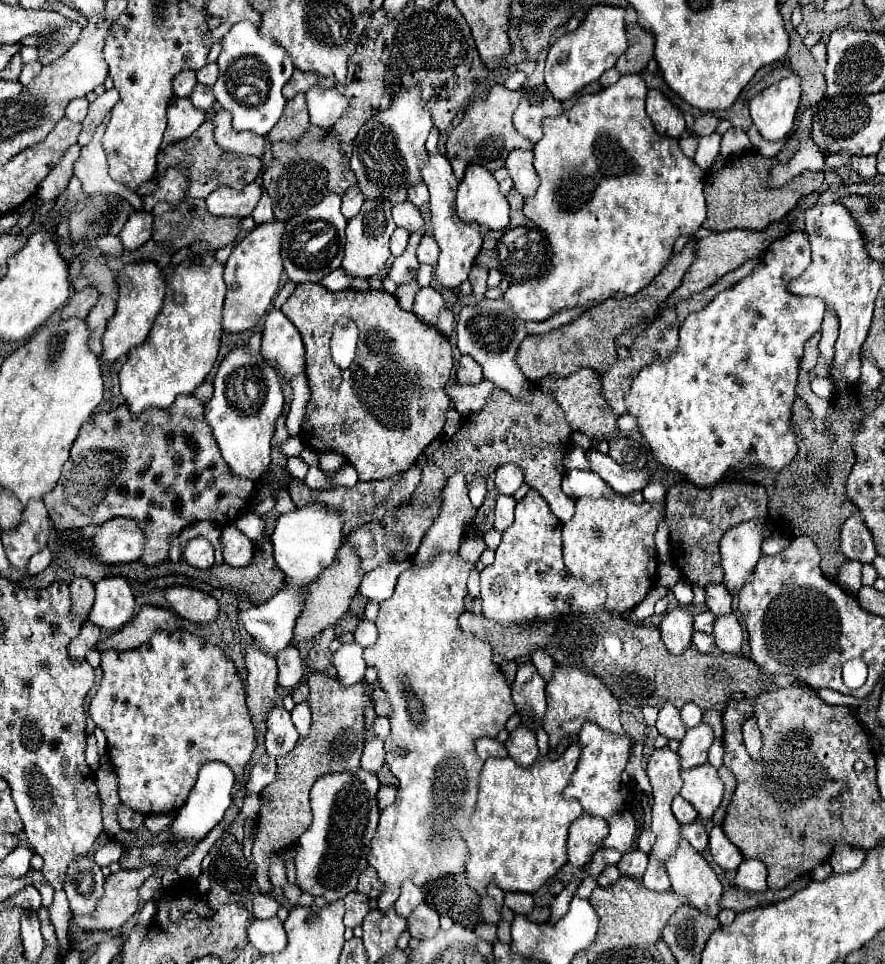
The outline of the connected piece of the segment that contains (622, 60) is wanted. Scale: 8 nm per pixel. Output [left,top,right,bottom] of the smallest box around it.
[615,25,653,75]

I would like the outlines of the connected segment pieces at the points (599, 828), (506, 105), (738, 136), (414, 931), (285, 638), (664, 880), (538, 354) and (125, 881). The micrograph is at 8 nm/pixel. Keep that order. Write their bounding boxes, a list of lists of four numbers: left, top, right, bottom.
[[567,815,607,867],[447,85,535,179],[721,127,751,157],[407,905,439,939],[239,505,343,657],[643,857,671,891],[515,239,699,383],[73,865,157,931]]

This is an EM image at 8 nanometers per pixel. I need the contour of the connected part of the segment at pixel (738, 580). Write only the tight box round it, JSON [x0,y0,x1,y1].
[721,523,763,593]

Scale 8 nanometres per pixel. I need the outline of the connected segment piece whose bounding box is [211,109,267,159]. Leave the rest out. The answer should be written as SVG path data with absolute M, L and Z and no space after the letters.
M221 109L211 117L213 125L215 125L215 141L221 149L241 155L241 157L263 157L265 147L267 147L267 139L253 135L253 131L233 131L231 125L231 115L229 111Z

